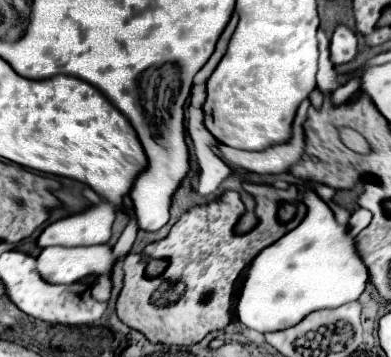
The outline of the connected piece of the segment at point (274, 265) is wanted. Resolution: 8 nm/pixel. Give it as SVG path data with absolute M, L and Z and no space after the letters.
M303 190L303 204L307 206L303 222L261 250L247 270L237 300L237 316L247 328L263 334L283 330L297 324L313 310L353 302L365 290L369 272L347 228L335 222L329 206L313 192Z

